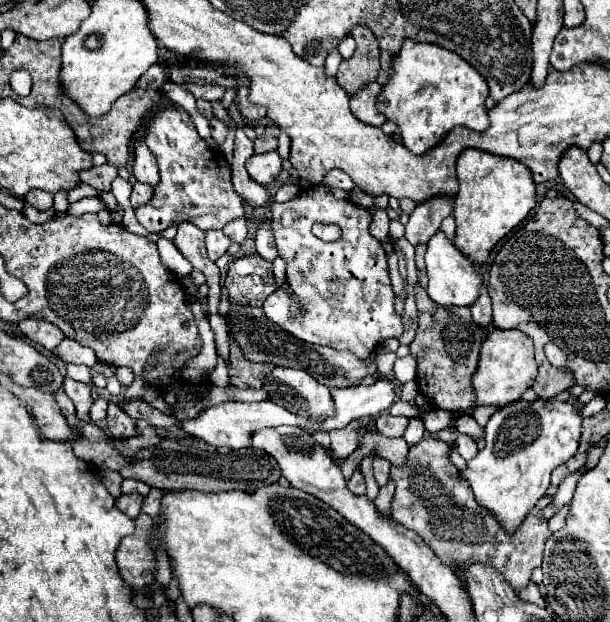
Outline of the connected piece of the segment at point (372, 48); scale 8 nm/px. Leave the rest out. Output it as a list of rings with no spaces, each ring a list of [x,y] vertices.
[[[354,26],[352,38],[356,38],[356,52],[350,60],[340,64],[336,74],[338,84],[348,92],[350,98],[356,96],[358,88],[376,80],[380,62],[378,62],[378,42],[366,26]]]

